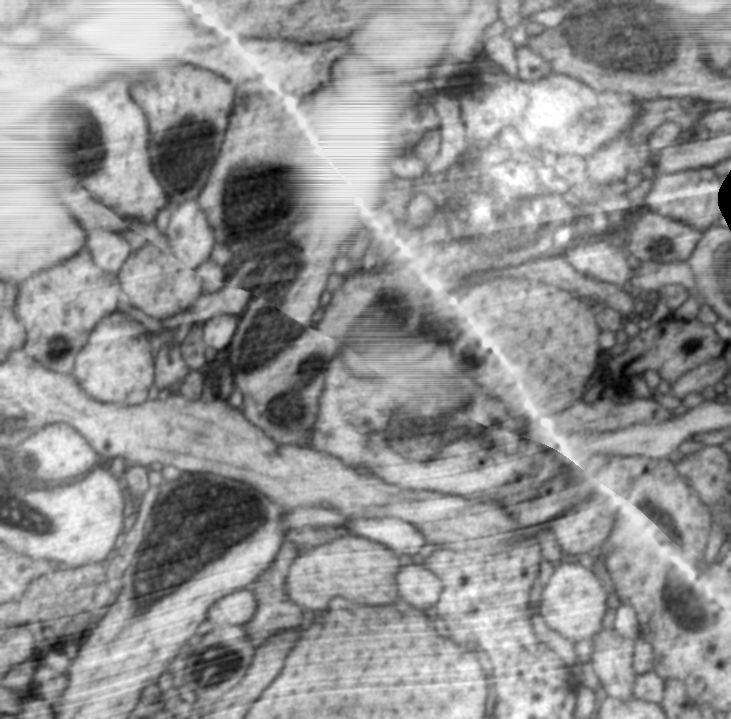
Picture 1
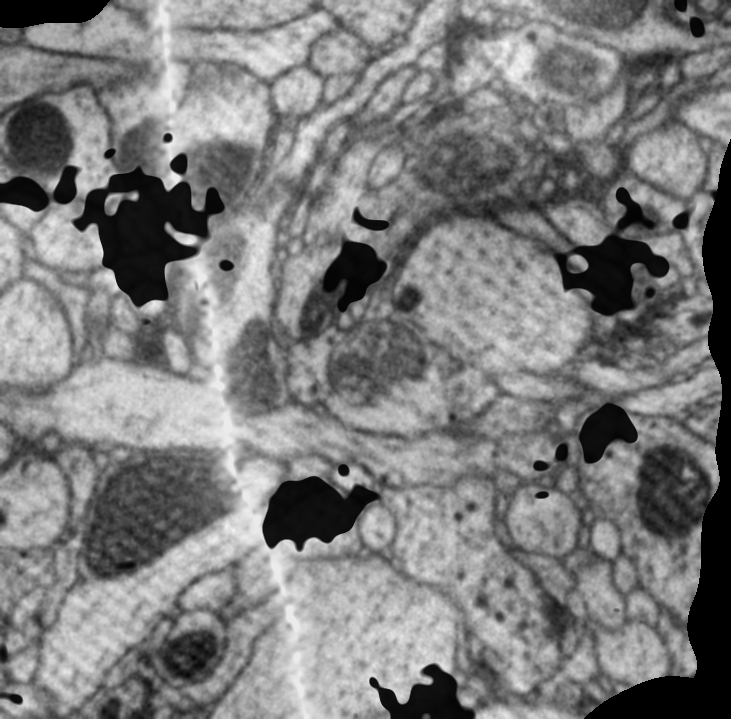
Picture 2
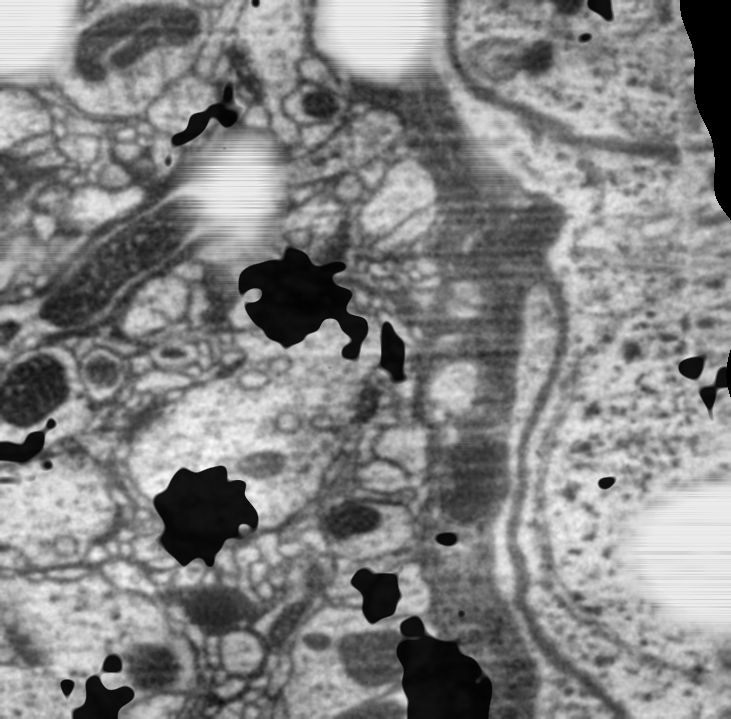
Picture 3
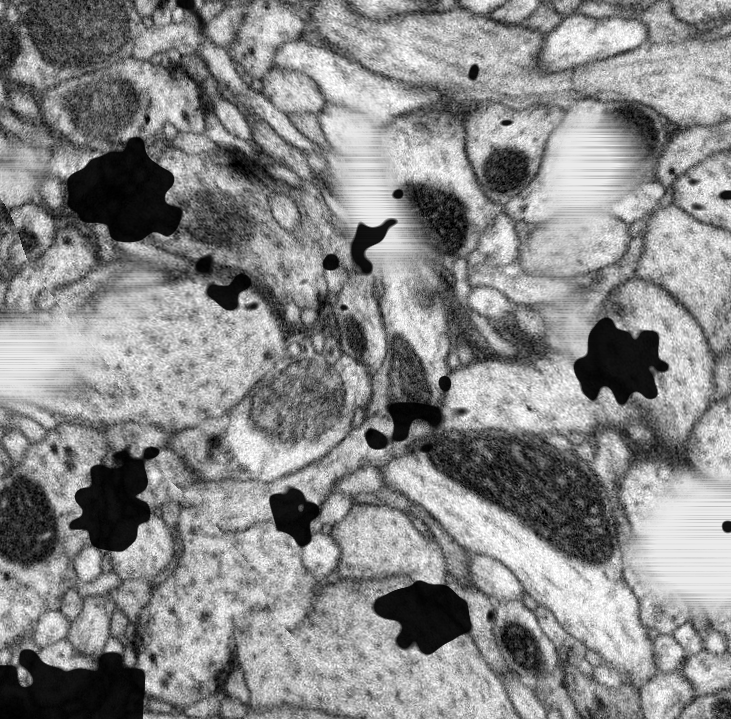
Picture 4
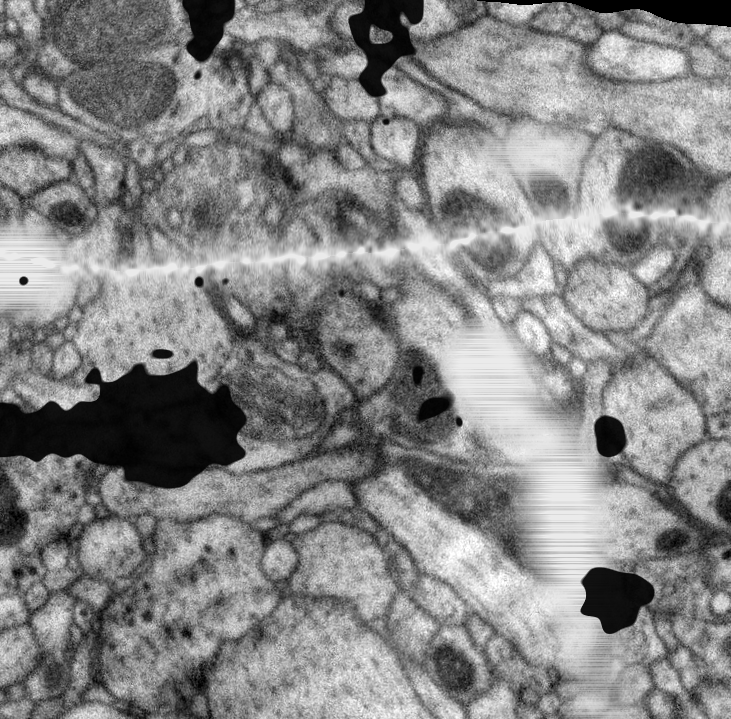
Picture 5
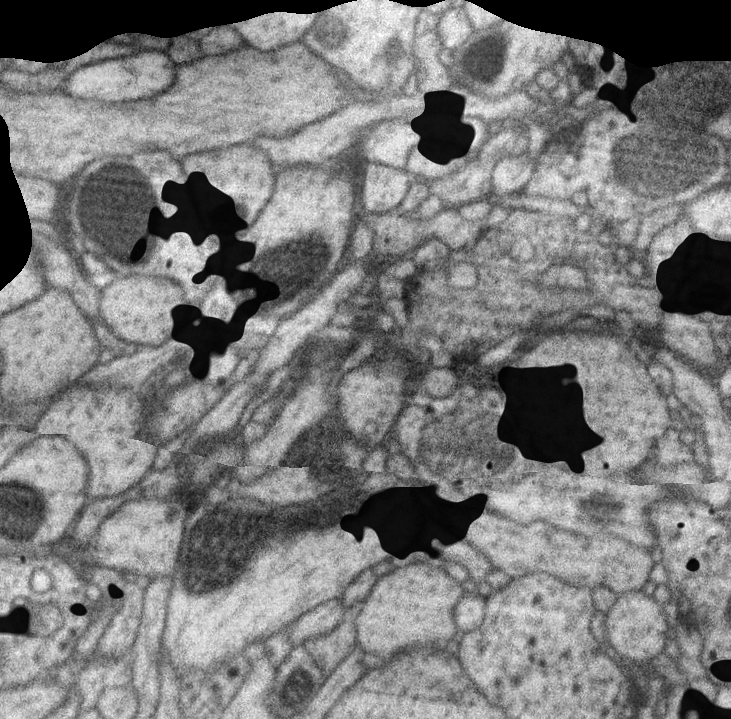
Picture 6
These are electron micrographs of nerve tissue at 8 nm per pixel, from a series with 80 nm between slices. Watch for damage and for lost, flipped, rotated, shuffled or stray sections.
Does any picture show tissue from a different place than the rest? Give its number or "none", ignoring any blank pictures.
3

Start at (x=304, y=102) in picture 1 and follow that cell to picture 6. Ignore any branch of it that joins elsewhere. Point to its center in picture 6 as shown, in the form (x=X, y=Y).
(x=383, y=188)

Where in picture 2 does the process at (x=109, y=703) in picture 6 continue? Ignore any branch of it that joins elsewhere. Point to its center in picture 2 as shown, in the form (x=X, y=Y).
(x=21, y=666)

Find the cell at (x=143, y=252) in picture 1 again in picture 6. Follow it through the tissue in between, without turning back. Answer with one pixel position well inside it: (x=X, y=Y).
(x=144, y=311)

